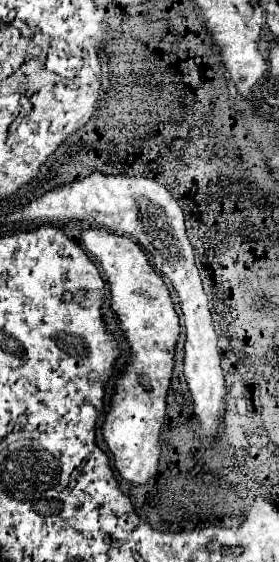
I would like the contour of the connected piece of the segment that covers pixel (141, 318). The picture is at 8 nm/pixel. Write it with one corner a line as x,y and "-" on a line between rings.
87,229
81,241
95,255
107,275
111,291
111,309
121,321
125,339
131,345
133,357
127,369
117,379
111,411
103,421
105,441
115,455
119,475
135,487
149,483
159,469
161,457
161,427
167,413
167,393
171,387
175,345
179,339
179,315
161,275
153,271
141,247
125,235
115,235
105,229

